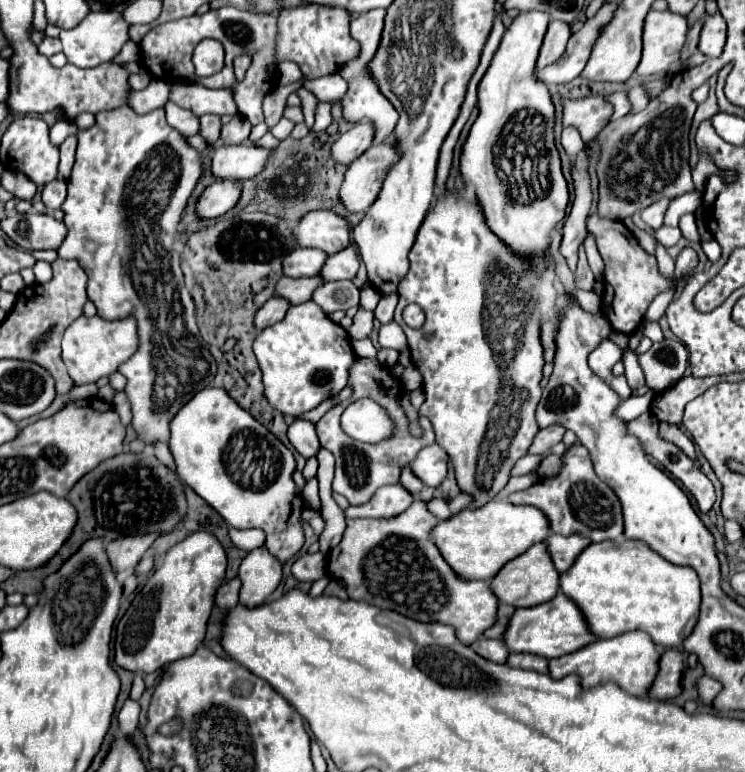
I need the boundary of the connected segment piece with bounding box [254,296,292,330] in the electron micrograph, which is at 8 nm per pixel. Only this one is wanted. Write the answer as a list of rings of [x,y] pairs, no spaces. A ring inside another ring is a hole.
[[[282,296],[270,298],[270,300],[256,312],[256,318],[254,318],[256,328],[258,328],[258,330],[264,330],[264,328],[268,328],[268,326],[280,322],[280,320],[286,316],[286,312],[288,312],[290,306],[292,306],[292,304],[290,304],[286,298],[282,298]]]

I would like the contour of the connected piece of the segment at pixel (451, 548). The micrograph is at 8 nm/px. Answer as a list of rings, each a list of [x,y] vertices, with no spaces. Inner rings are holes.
[[[494,498],[482,508],[466,508],[458,516],[438,522],[432,532],[438,550],[456,574],[462,578],[492,580],[506,562],[524,554],[536,542],[542,542],[550,534],[550,524],[538,508],[514,506]]]

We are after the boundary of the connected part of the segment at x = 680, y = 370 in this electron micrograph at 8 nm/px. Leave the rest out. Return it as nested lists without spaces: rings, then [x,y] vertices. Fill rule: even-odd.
[[[662,340],[652,344],[638,360],[646,374],[646,386],[652,392],[662,392],[682,378],[688,366],[688,352],[678,340]]]

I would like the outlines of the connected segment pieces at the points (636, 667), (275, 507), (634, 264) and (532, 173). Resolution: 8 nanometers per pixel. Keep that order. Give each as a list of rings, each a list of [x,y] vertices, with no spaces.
[[[626,632],[618,638],[598,640],[598,642],[584,646],[578,652],[550,660],[550,676],[558,680],[568,674],[578,674],[586,688],[616,682],[634,696],[646,696],[656,680],[660,656],[662,656],[662,648],[656,646],[650,640],[650,636],[646,636],[646,632]]]
[[[204,388],[194,396],[170,422],[170,452],[174,456],[176,472],[180,478],[200,496],[204,498],[224,520],[234,528],[262,528],[266,532],[268,550],[286,562],[292,558],[304,544],[304,532],[300,524],[302,516],[302,496],[292,480],[292,472],[296,468],[292,452],[258,420],[254,420],[246,410],[242,410],[224,388]]]
[[[590,216],[588,218],[588,230],[596,236],[596,244],[598,244],[598,250],[602,254],[602,260],[604,260],[604,294],[602,294],[602,312],[604,316],[608,318],[610,326],[616,330],[616,332],[622,332],[622,334],[632,334],[650,302],[676,286],[676,282],[680,282],[686,274],[690,274],[696,266],[698,266],[698,254],[692,250],[692,248],[684,248],[678,258],[676,258],[676,270],[674,270],[674,278],[664,278],[658,270],[658,264],[656,264],[656,256],[654,254],[648,254],[640,248],[640,244],[636,242],[636,238],[632,236],[632,232],[622,224],[622,222],[616,222],[616,220],[606,220],[606,218],[600,218],[600,216]]]
[[[536,10],[518,14],[512,20],[490,62],[490,68],[478,84],[478,118],[470,128],[460,156],[464,182],[474,184],[476,198],[492,232],[500,236],[516,254],[530,258],[544,258],[552,224],[558,224],[564,218],[568,206],[568,186],[562,176],[558,150],[554,146],[554,106],[546,84],[536,78],[536,58],[548,28],[548,20],[548,14]]]

